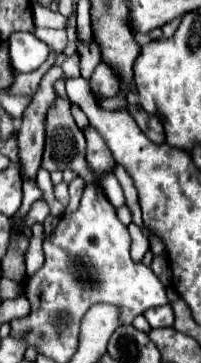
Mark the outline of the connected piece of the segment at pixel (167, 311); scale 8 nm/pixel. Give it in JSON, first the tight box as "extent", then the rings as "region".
{"extent":[144,304,174,328],"region":[[[168,304],[146,310],[146,312],[144,312],[144,318],[148,320],[148,324],[150,324],[152,328],[172,326],[172,322],[174,322],[174,314],[172,314],[172,308],[170,308]]]}

